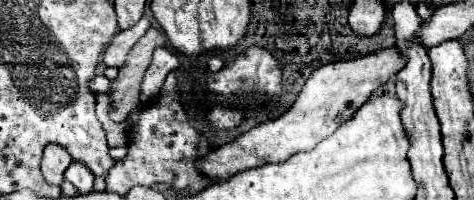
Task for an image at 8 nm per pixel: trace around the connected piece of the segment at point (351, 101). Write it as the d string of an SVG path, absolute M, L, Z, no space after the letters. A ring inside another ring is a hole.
M390 46L354 60L340 60L316 68L316 72L312 72L306 80L300 96L296 98L290 110L286 110L276 120L258 124L256 128L224 144L222 148L200 156L196 160L198 172L210 178L212 182L224 182L242 170L264 166L270 162L282 162L296 152L314 148L314 144L330 136L342 122L354 116L354 112L370 98L370 94L384 82L388 82L392 76L396 76L404 66L404 52L400 52L398 46Z

